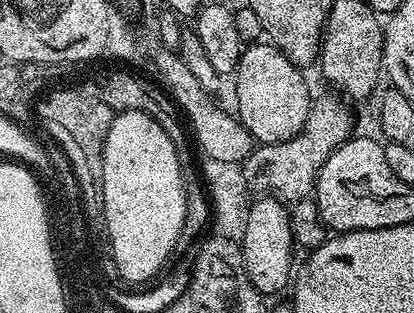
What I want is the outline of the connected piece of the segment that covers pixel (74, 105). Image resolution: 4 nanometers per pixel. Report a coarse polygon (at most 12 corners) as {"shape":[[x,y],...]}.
{"shape":[[80,89],[38,103],[45,129],[97,190],[113,109]]}

